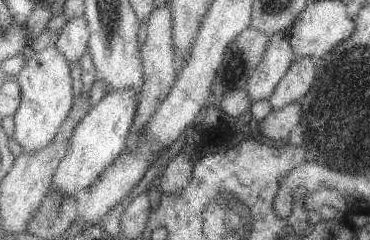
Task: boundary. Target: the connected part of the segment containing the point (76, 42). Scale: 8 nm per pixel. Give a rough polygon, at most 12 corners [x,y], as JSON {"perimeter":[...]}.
{"perimeter":[[81,16],[57,30],[57,50],[69,64],[87,50],[89,30]]}

